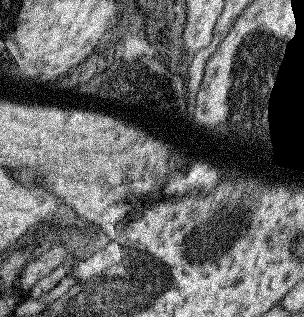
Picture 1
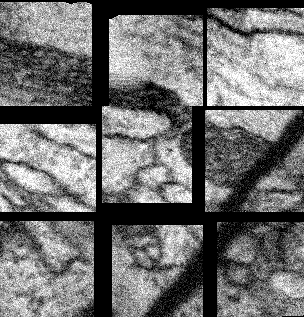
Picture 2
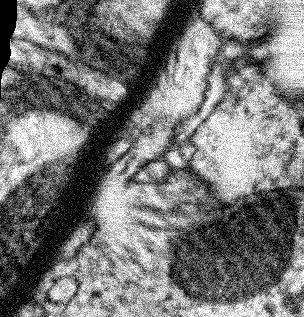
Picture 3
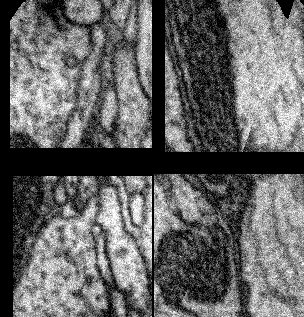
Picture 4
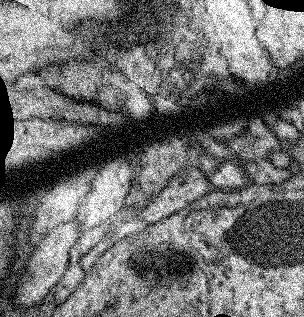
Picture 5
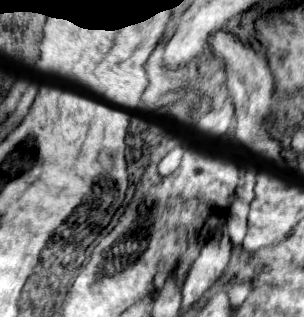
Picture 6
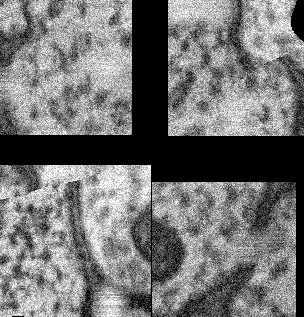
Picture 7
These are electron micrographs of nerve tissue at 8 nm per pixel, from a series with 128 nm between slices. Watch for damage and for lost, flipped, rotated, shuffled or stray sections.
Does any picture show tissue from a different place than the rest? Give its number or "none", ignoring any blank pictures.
7

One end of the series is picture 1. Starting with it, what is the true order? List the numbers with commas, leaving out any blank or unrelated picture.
1, 5, 3, 4, 2, 6

